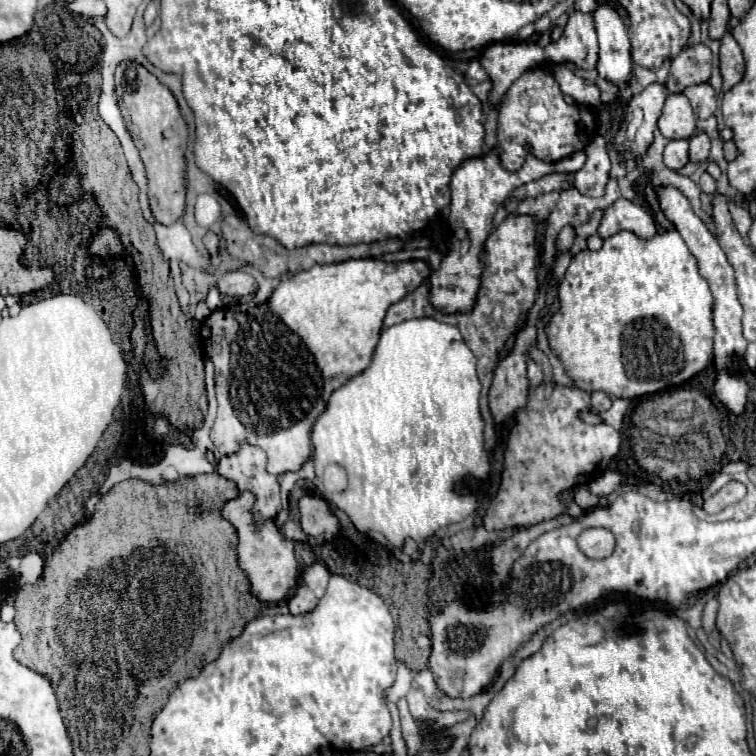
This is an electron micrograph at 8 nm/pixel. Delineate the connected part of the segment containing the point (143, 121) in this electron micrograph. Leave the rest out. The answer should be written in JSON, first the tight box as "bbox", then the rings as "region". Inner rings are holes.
{"bbox":[115,62,187,226],"region":[[[123,62],[115,70],[115,92],[129,134],[139,148],[149,180],[149,204],[157,222],[169,226],[185,214],[185,148],[187,124],[175,96],[147,68],[137,62]]]}

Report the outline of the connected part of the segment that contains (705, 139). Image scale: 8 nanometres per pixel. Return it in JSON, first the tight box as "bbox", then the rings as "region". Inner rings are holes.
{"bbox":[689,132,709,162],"region":[[[697,132],[689,138],[689,160],[705,162],[709,156],[709,136],[705,132]]]}

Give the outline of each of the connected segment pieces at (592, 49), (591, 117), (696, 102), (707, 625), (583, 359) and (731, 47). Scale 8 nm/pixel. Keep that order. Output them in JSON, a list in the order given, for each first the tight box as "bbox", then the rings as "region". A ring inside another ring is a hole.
[{"bbox":[547,10,597,68],"region":[[[573,10],[563,38],[555,46],[547,46],[547,60],[573,62],[577,68],[595,68],[597,64],[597,34],[591,14]]]},{"bbox":[497,64,597,172],"region":[[[541,64],[537,68],[531,68],[527,72],[523,72],[507,90],[501,108],[499,108],[499,128],[497,128],[497,140],[501,146],[501,162],[505,162],[505,170],[507,172],[517,172],[521,170],[523,162],[525,162],[525,146],[529,144],[533,154],[543,160],[543,162],[559,162],[563,158],[569,158],[571,154],[579,152],[585,148],[585,122],[587,122],[587,144],[591,144],[591,138],[597,136],[597,116],[591,108],[579,106],[577,104],[567,104],[563,100],[563,92],[557,84],[557,80],[551,76],[551,72],[547,70],[547,64]]]},{"bbox":[685,86,717,118],"region":[[[705,86],[705,88],[689,88],[685,90],[685,96],[691,100],[693,110],[699,118],[709,118],[713,116],[715,108],[717,108],[717,98],[715,98],[715,90],[713,86]]]},{"bbox":[703,598,719,632],"region":[[[711,598],[711,600],[705,604],[705,610],[703,610],[703,630],[705,630],[705,632],[711,632],[711,630],[715,628],[717,608],[719,608],[717,598]]]},{"bbox":[547,230,715,398],"region":[[[677,230],[655,234],[649,240],[641,240],[631,232],[619,232],[619,234],[611,236],[611,238],[607,238],[603,242],[601,250],[597,250],[597,252],[591,252],[591,250],[579,252],[571,260],[571,266],[567,268],[567,274],[565,274],[561,286],[559,286],[559,300],[561,300],[561,308],[559,308],[557,314],[551,316],[549,328],[547,328],[549,342],[551,342],[553,352],[563,360],[567,376],[571,378],[571,374],[573,374],[573,378],[571,378],[573,384],[587,390],[587,392],[603,390],[609,396],[617,396],[617,398],[637,398],[637,396],[645,396],[645,394],[653,394],[653,392],[673,388],[673,386],[689,380],[697,372],[701,372],[711,362],[711,356],[713,356],[713,332],[715,332],[713,320],[711,320],[713,296],[711,296],[707,280],[697,270],[697,260],[691,256],[691,252],[687,250],[687,244],[683,242],[683,238],[679,236]]]},{"bbox":[721,32,745,92],"region":[[[727,32],[721,38],[721,74],[723,74],[723,92],[729,92],[733,86],[737,86],[745,74],[745,60],[741,48],[731,36],[731,32]]]}]

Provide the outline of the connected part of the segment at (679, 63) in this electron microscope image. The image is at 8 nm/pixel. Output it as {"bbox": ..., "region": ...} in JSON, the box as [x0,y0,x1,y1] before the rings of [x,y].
{"bbox":[667,44,711,92],"region":[[[705,44],[683,48],[671,62],[667,92],[683,92],[687,86],[705,84],[711,78],[711,50]]]}

